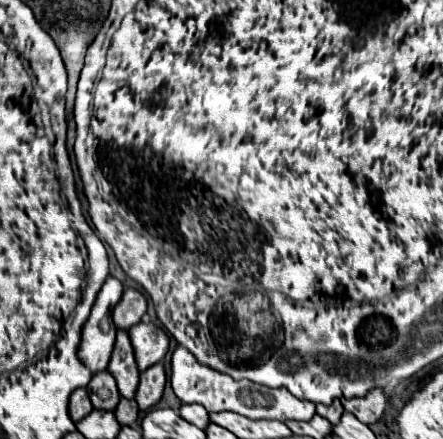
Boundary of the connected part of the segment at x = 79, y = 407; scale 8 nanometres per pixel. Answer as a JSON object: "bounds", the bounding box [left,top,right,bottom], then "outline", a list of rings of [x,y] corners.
{"bounds":[70,388,92,422],"outline":[[[78,388],[72,398],[70,398],[70,418],[74,422],[80,422],[84,416],[88,416],[92,412],[92,404],[90,404],[90,396],[86,388]]]}

